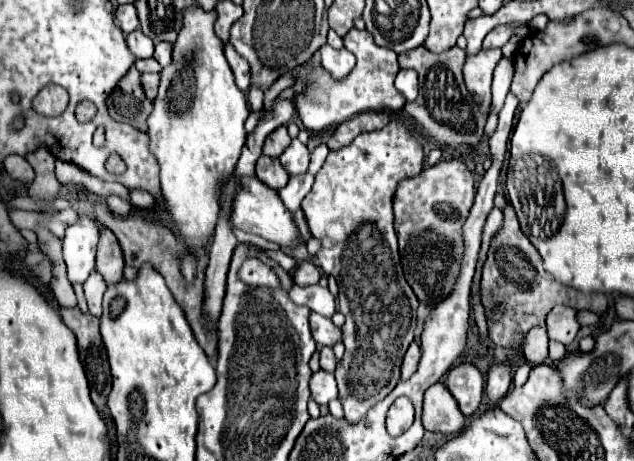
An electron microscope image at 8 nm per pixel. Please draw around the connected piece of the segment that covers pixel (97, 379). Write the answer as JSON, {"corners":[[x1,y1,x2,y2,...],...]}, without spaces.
{"corners":[[60,308,60,316,62,316,64,324,76,334,80,360,84,364,88,384,90,384,92,402,102,412,106,408,106,400,108,400,108,394,112,388,112,376,110,376,110,368,108,368,106,348,102,344,100,332,98,332,100,320,90,314,82,314,78,308,72,308,72,310]]}

